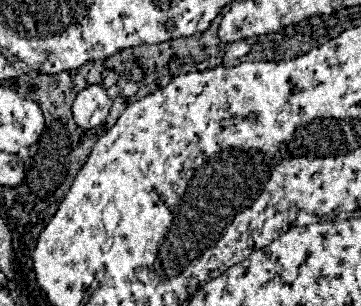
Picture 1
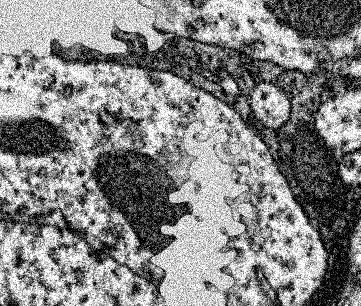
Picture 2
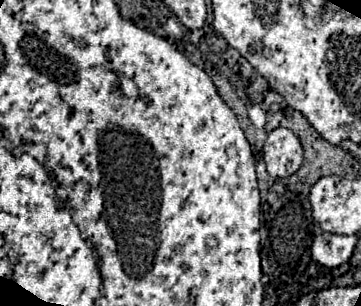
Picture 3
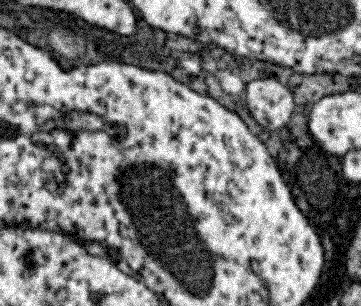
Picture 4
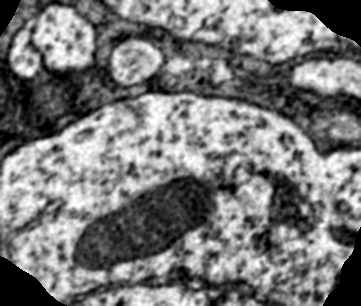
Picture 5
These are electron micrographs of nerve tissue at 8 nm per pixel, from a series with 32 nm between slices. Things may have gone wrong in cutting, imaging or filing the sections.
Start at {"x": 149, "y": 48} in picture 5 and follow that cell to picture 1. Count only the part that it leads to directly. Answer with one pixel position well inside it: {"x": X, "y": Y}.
{"x": 91, "y": 106}

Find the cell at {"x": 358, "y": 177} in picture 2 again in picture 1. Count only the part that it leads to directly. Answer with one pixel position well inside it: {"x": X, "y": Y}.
{"x": 4, "y": 169}

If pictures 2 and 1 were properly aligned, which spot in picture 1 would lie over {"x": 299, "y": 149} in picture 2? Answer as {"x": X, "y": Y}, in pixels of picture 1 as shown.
{"x": 61, "y": 149}

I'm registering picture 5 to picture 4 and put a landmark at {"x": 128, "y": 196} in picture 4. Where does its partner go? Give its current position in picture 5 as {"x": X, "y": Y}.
{"x": 199, "y": 218}

